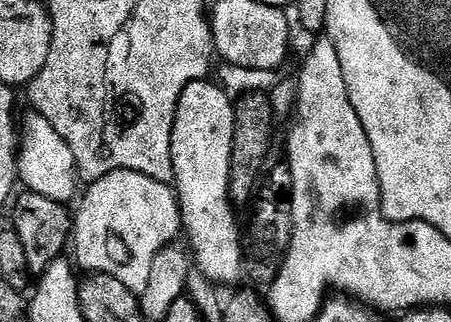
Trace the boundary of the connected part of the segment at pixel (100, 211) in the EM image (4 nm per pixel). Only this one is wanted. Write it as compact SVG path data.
M114 170L105 176L101 176L96 182L86 187L87 191L78 199L79 211L73 214L73 250L75 246L74 261L87 269L87 272L96 274L108 274L121 280L125 288L139 297L144 294L146 285L157 256L165 252L173 244L175 233L180 233L181 219L179 217L179 203L177 195L168 183L157 182L147 176L141 176L141 172L132 170Z

